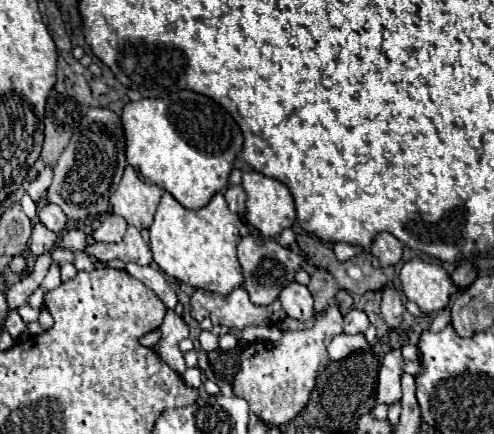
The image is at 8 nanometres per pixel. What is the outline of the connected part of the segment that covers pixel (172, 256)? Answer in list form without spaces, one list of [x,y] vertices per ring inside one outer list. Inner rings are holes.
[[[163,193],[149,233],[153,259],[169,277],[221,295],[227,295],[235,287],[241,287],[243,273],[237,261],[237,241],[241,239],[241,235],[235,227],[235,215],[229,211],[227,201],[221,193],[217,193],[209,201],[209,205],[197,211],[185,209],[173,199],[171,193]]]

